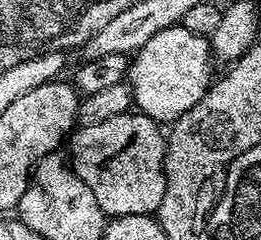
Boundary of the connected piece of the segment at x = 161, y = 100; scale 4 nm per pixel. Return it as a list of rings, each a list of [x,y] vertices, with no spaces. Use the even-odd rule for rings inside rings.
[[[182,23],[170,25],[165,31],[157,31],[157,35],[153,35],[153,39],[149,39],[149,43],[145,43],[145,47],[141,47],[138,53],[134,54],[127,71],[134,108],[160,123],[178,121],[181,115],[185,115],[197,103],[201,103],[201,99],[211,88],[211,65],[213,66],[213,58],[208,38],[193,35],[193,31],[186,29]]]

